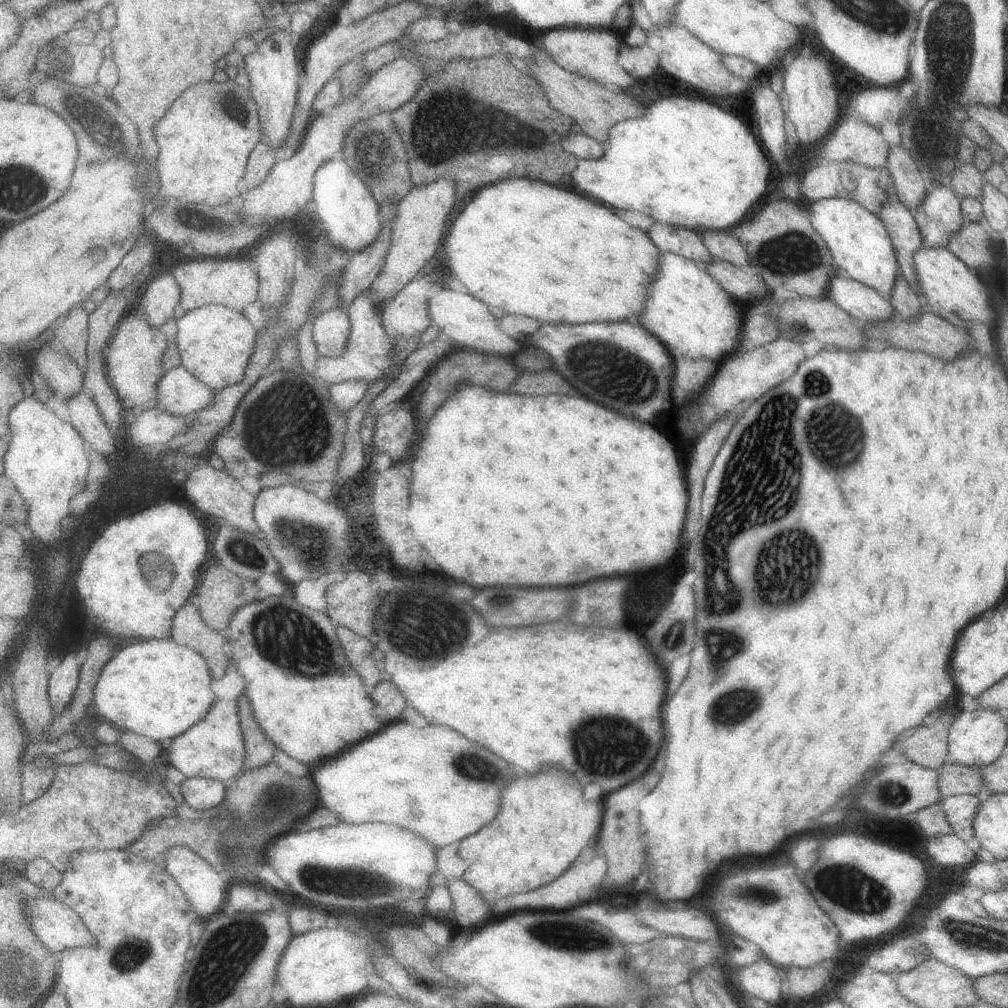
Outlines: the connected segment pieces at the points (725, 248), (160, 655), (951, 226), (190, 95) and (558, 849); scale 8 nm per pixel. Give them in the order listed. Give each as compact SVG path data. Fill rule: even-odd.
M719 230L719 232L703 232L703 244L709 250L709 254L715 260L723 260L729 262L737 268L743 268L745 264L749 264L749 256L747 250L743 248L743 244L729 232L729 230Z
M145 640L131 644L115 654L115 658L105 666L99 684L95 688L95 704L99 714L113 722L119 730L131 730L137 734L143 734L155 742L161 742L165 738L179 738L187 734L189 728L195 728L201 720L207 718L207 714L217 704L219 696L213 688L213 670L207 662L207 658L197 652L195 648L181 646L177 640Z
M943 184L935 186L917 210L911 210L927 248L945 248L951 236L965 226L959 204L961 198Z
M229 80L227 84L203 82L195 88L183 92L175 102L175 108L155 128L157 140L161 144L159 156L159 176L161 176L161 194L167 200L181 200L187 204L209 204L209 206L227 206L233 200L239 200L245 192L245 176L251 154L263 142L263 124L259 106L251 96L251 88L243 88Z
M543 768L543 772L535 774L533 778L517 778L511 782L503 794L503 812L499 814L499 820L491 822L487 828L475 836L469 836L461 844L459 854L461 858L469 860L469 870L465 872L463 880L475 886L481 894L495 892L501 898L509 898L539 890L569 870L579 854L585 854L591 848L591 842L599 836L603 824L603 810L595 802L585 800L583 784L577 780L577 776L571 776L563 768Z

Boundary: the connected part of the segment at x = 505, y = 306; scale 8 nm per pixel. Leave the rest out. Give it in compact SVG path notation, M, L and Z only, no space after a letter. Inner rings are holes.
M515 172L515 176L511 180L503 180L497 182L493 186L481 188L471 202L465 202L459 210L457 216L451 220L449 224L449 234L445 240L445 252L447 252L447 266L451 270L453 276L459 276L467 288L471 290L473 296L477 296L479 300L487 302L493 310L503 312L503 314L513 314L513 316L529 316L533 320L539 320L541 324L571 324L571 326L587 326L587 324L621 324L625 320L635 320L645 312L645 302L651 296L651 284L655 274L659 272L659 256L661 250L659 246L641 230L641 228L633 228L629 226L619 214L617 210L613 210L607 204L601 204L597 200L591 200L583 194L577 194L573 190L555 186L555 184L547 184L545 180L531 180L521 172Z

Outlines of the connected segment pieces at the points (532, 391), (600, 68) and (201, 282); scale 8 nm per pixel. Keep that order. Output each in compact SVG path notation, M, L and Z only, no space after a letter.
M545 370L541 374L537 372L521 372L519 378L513 382L515 388L509 390L509 394L519 394L519 396L583 396L569 380L565 380L559 372L555 370Z
M555 28L547 30L541 36L541 44L545 50L555 58L555 62L565 68L567 72L579 74L583 78L591 78L601 82L603 86L615 88L615 90L629 90L635 84L635 78L619 64L621 56L621 38L613 30L603 28Z
M237 256L229 260L191 258L185 264L179 264L173 274L183 290L181 308L185 312L193 312L205 306L229 306L243 312L249 304L259 300L261 294L261 274L251 268L251 262L241 262Z

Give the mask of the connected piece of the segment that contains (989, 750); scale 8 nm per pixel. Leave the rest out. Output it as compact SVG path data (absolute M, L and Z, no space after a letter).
M977 708L975 712L961 712L957 718L951 720L947 762L979 770L997 762L1005 750L1007 750L1007 722L995 710Z

